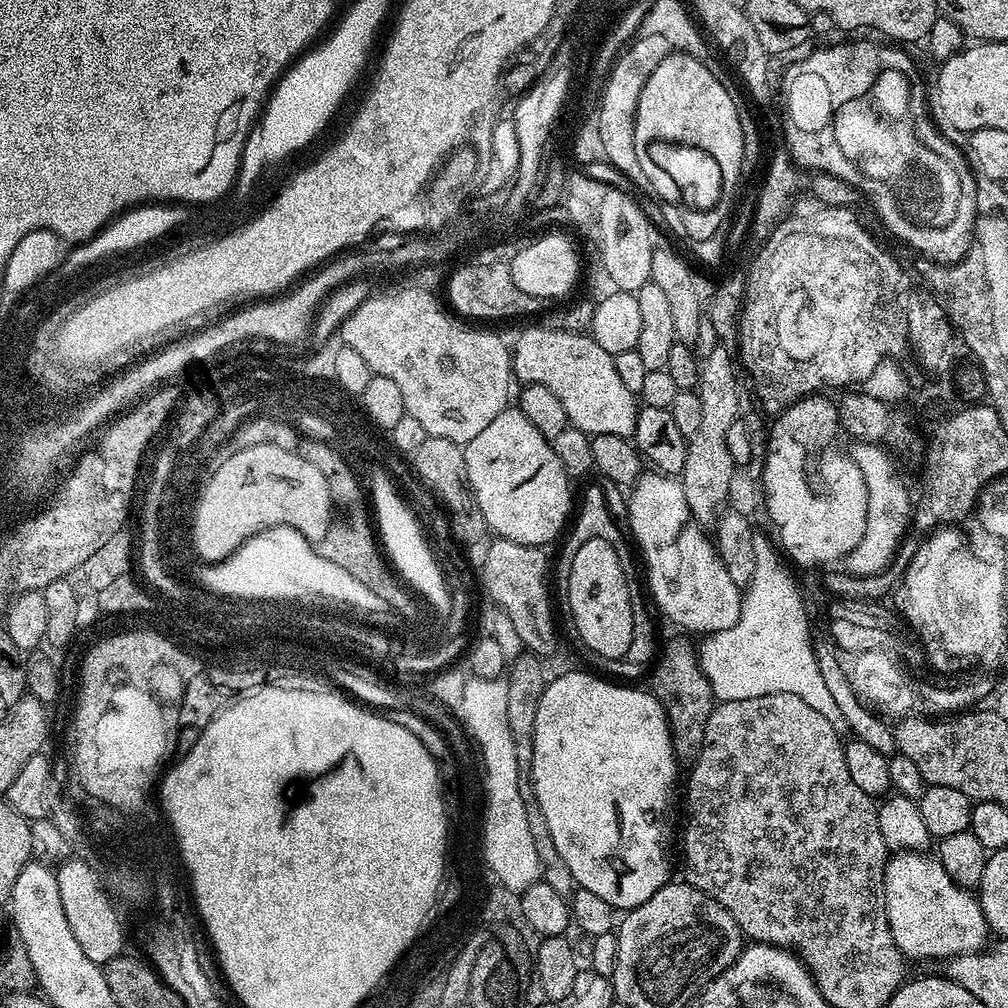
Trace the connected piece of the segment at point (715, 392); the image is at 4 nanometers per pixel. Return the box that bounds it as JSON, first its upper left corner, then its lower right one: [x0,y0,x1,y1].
[682,346,740,526]

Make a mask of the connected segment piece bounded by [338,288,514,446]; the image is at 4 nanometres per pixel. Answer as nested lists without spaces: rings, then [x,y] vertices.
[[[400,288],[397,292],[380,292],[368,297],[368,300],[362,302],[360,306],[339,327],[339,333],[344,339],[344,347],[355,350],[356,353],[370,366],[370,370],[377,376],[385,376],[398,382],[400,393],[402,393],[402,402],[404,403],[405,413],[414,418],[422,425],[422,430],[426,430],[430,436],[438,438],[450,438],[450,442],[461,446],[469,444],[477,434],[482,434],[498,414],[502,414],[504,409],[509,407],[508,387],[514,384],[514,373],[512,370],[512,358],[509,345],[504,345],[504,340],[500,336],[495,336],[492,332],[487,332],[487,327],[472,326],[476,328],[467,328],[463,319],[457,318],[451,311],[444,312],[445,305],[435,300],[424,288]]]

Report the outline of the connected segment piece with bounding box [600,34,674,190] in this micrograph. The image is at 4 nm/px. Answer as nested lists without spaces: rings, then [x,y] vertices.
[[[659,34],[637,35],[623,49],[616,72],[613,73],[611,84],[608,86],[608,92],[605,92],[604,110],[600,121],[600,134],[603,136],[606,149],[605,161],[608,164],[612,163],[626,179],[633,180],[642,190],[648,188],[648,179],[638,162],[638,154],[634,151],[636,111],[642,98],[642,90],[646,82],[650,82],[650,74],[658,70],[658,62],[665,60],[673,50],[670,42],[666,42],[666,38],[660,37]]]

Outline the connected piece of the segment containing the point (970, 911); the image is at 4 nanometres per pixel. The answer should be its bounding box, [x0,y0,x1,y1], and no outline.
[884,851,990,962]

